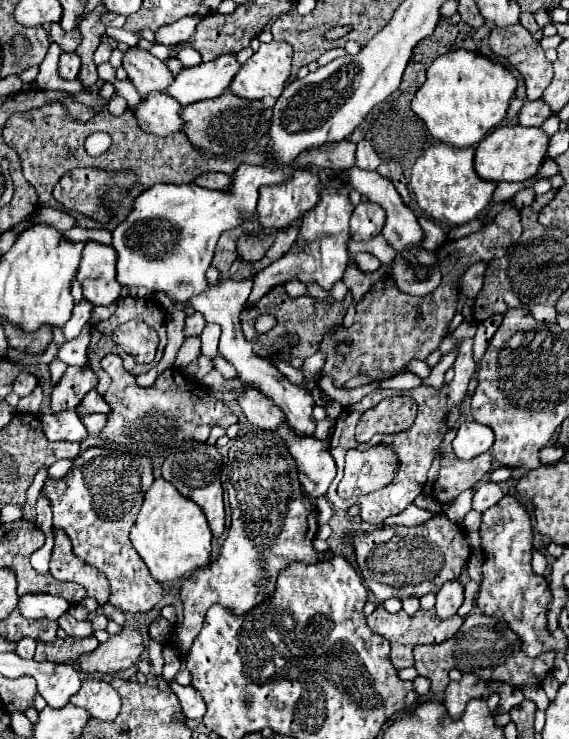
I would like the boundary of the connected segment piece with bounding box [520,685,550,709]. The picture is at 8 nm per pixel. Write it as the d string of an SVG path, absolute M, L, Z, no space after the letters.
M522 685L520 689L522 689L524 697L532 699L532 701L538 705L538 709L546 709L546 707L548 707L550 701L548 701L548 697L546 697L546 693L542 691L540 685Z

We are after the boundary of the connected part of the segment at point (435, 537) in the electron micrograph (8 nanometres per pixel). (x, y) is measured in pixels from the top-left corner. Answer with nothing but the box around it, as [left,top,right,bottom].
[342,515,470,603]

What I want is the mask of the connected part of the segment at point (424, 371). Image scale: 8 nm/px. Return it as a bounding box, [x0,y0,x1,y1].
[408,361,432,379]

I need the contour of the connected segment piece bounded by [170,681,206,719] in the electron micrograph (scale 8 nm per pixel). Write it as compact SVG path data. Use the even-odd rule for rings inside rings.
M170 681L170 687L176 693L176 697L180 699L182 711L184 711L184 715L188 719L200 719L206 713L206 703L204 703L202 695L194 687L190 687L190 685L182 687L176 681Z

